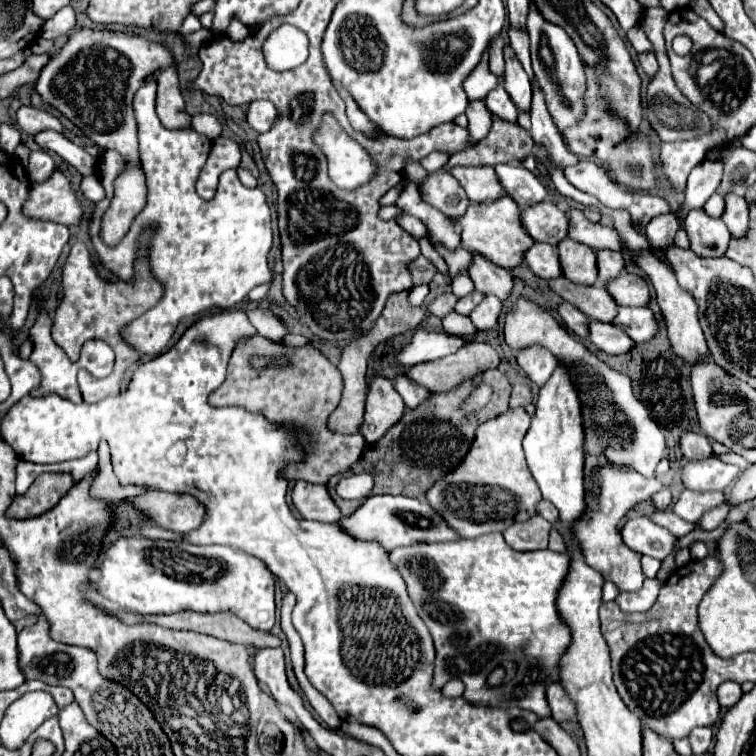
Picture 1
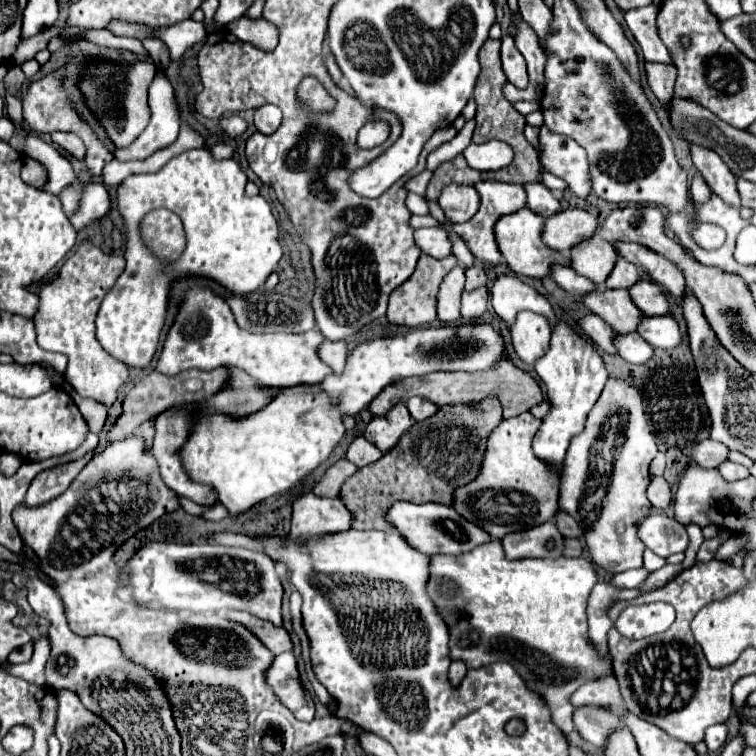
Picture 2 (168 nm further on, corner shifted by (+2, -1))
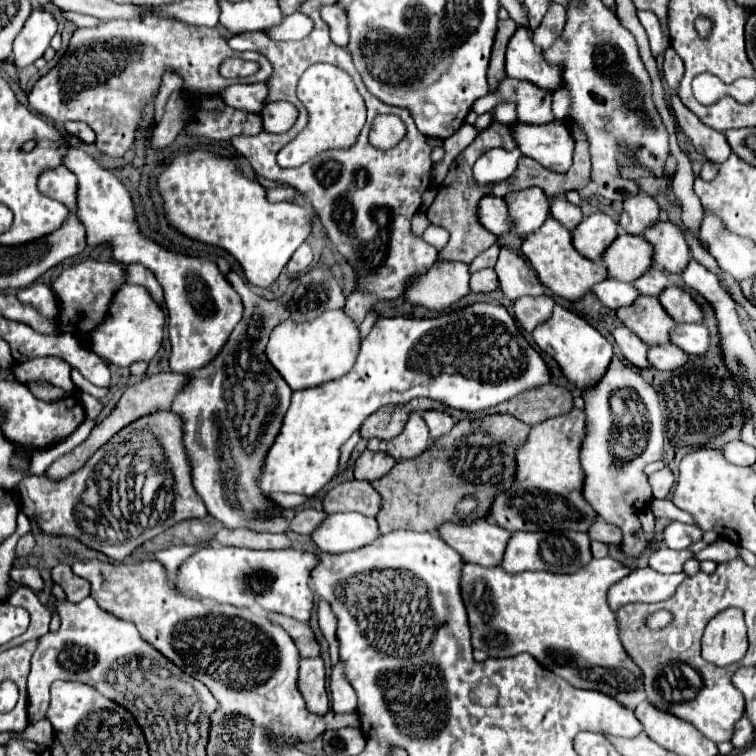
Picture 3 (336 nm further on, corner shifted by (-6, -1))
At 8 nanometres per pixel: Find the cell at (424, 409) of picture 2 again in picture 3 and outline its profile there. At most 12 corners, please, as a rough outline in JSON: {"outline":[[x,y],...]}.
{"outline":[[425,411],[433,439],[447,435],[455,421],[443,411]]}

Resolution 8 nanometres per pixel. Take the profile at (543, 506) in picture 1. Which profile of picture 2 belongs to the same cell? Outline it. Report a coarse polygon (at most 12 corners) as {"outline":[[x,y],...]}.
{"outline":[[565,511],[553,517],[563,537],[583,537]]}

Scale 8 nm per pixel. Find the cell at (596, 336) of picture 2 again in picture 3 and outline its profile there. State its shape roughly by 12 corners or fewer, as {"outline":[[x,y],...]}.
{"outline":[[627,327],[615,329],[623,357],[639,369],[651,369],[649,347]]}

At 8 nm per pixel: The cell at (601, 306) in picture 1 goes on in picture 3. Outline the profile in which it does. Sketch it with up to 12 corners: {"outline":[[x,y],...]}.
{"outline":[[657,297],[615,313],[647,345],[671,343],[677,327]]}

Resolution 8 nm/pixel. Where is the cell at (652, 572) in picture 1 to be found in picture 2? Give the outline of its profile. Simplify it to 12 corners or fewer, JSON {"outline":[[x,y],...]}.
{"outline":[[645,551],[643,567],[657,571],[667,561],[653,551]]}

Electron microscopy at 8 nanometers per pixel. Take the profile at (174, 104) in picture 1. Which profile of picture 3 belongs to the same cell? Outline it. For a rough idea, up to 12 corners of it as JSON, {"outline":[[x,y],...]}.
{"outline":[[63,12],[78,27],[96,27],[100,20],[89,15]]}

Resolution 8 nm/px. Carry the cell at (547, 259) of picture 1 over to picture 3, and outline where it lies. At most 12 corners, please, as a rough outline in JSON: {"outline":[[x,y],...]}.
{"outline":[[605,279],[591,289],[605,307],[619,309],[641,295],[629,283]]}

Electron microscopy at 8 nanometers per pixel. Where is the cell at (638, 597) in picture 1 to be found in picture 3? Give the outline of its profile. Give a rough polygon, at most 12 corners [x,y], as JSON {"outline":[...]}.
{"outline":[[719,537],[697,553],[697,561],[731,561],[739,547]]}

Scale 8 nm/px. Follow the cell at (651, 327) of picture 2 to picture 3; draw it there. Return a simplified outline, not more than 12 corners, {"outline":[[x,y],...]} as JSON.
{"outline":[[683,323],[671,333],[673,345],[705,355],[711,333],[701,323]]}

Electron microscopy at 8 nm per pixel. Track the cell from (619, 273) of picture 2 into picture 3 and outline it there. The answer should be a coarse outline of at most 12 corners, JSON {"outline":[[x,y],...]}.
{"outline":[[651,267],[633,287],[657,297],[669,285],[663,269]]}

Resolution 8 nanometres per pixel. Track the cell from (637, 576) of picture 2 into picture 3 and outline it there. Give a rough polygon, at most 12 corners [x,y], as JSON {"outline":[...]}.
{"outline":[[661,547],[649,567],[659,573],[681,573],[694,554]]}

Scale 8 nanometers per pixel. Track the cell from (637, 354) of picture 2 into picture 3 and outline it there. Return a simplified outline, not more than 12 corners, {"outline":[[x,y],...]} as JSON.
{"outline":[[673,343],[649,347],[659,371],[675,371],[689,359]]}

